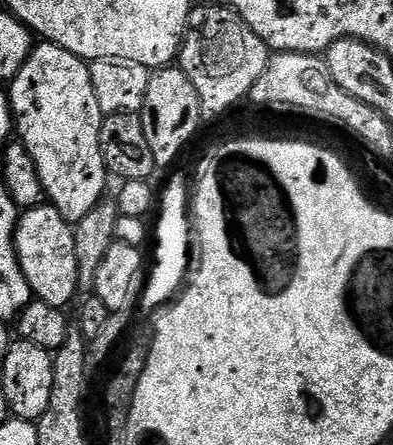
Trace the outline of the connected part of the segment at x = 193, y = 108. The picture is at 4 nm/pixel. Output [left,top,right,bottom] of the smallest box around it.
[139,68,203,168]

